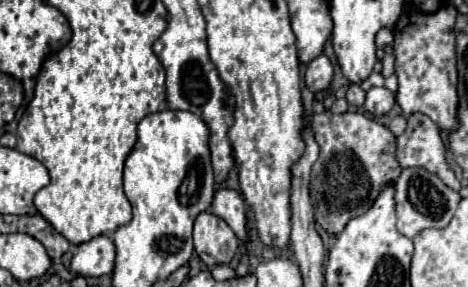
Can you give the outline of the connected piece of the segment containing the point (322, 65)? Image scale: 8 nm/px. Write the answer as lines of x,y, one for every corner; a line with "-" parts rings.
319,55
315,57
309,65
307,65
307,73
305,73
305,83
307,83
307,89
311,93
317,93
317,91
325,91
329,87
333,79
333,65
329,61
327,55

